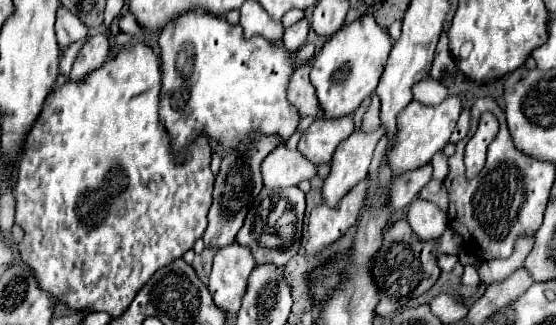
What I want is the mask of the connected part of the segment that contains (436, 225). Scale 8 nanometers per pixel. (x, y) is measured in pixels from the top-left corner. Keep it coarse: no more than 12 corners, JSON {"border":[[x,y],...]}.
{"border":[[421,198],[407,222],[421,240],[437,240],[447,228],[445,212]]}

